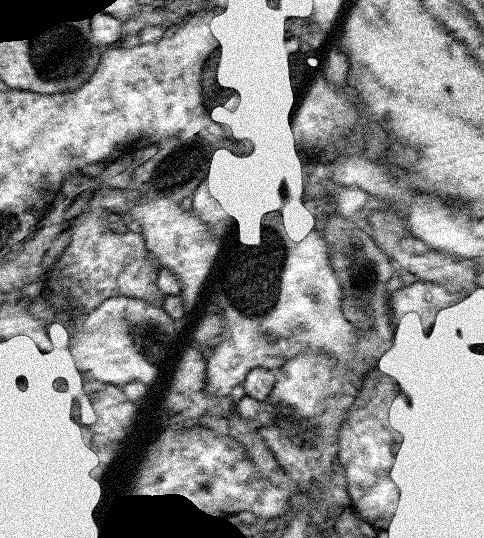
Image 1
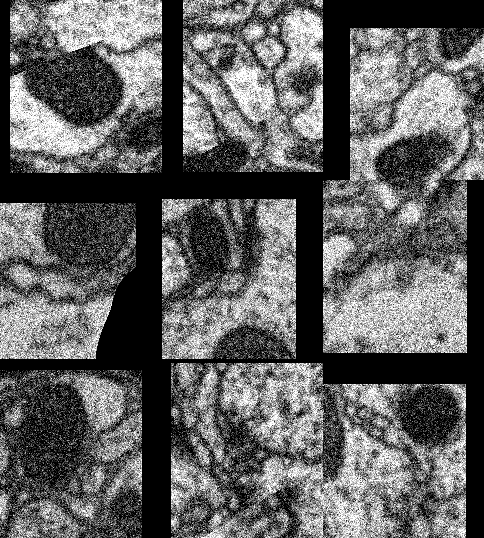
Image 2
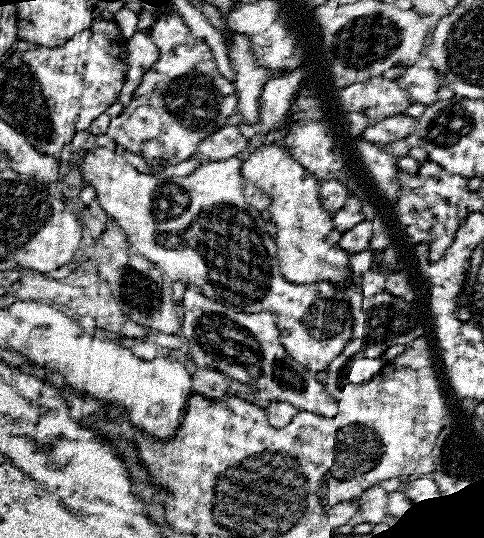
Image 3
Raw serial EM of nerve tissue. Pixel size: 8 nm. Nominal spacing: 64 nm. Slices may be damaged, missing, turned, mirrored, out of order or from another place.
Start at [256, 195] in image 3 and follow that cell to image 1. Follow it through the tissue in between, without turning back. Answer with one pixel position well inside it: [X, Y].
[208, 329]

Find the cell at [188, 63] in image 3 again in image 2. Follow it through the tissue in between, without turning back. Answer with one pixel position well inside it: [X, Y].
[251, 87]

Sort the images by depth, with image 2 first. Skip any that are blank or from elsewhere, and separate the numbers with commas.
2, 1, 3

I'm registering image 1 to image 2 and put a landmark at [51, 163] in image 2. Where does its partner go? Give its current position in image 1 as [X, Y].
[336, 251]

